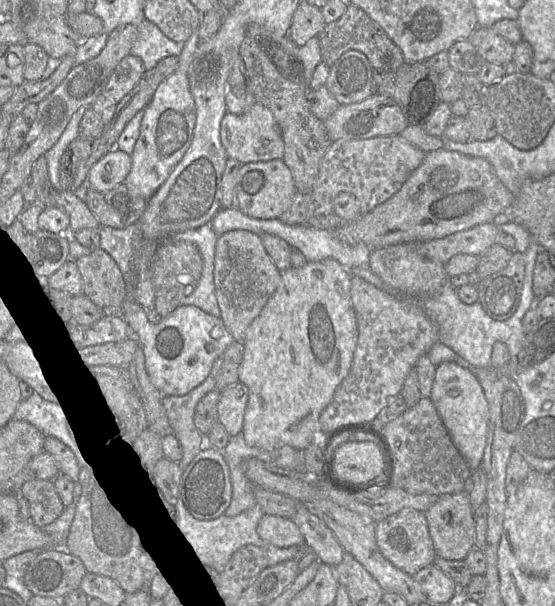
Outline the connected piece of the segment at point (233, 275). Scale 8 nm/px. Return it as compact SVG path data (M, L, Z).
M232 230L218 237L214 256L214 284L221 319L235 341L243 342L251 322L260 314L281 281L281 272L266 252L260 235Z

